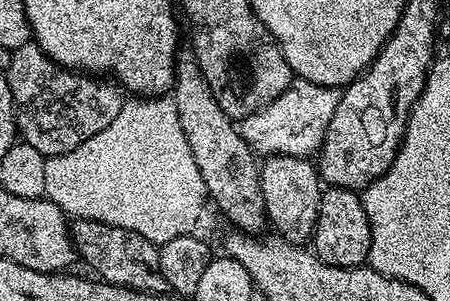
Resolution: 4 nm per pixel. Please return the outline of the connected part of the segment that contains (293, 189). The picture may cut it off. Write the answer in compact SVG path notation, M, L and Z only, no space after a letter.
M272 155L261 164L264 209L269 226L289 243L306 245L313 240L324 184L318 168L300 155Z

